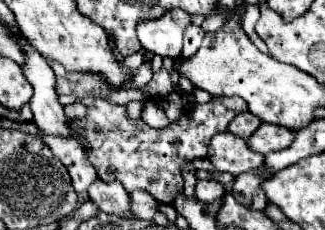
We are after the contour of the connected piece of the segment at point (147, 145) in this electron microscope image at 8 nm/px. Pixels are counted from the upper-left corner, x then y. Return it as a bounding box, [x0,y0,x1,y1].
[53,66,247,204]

